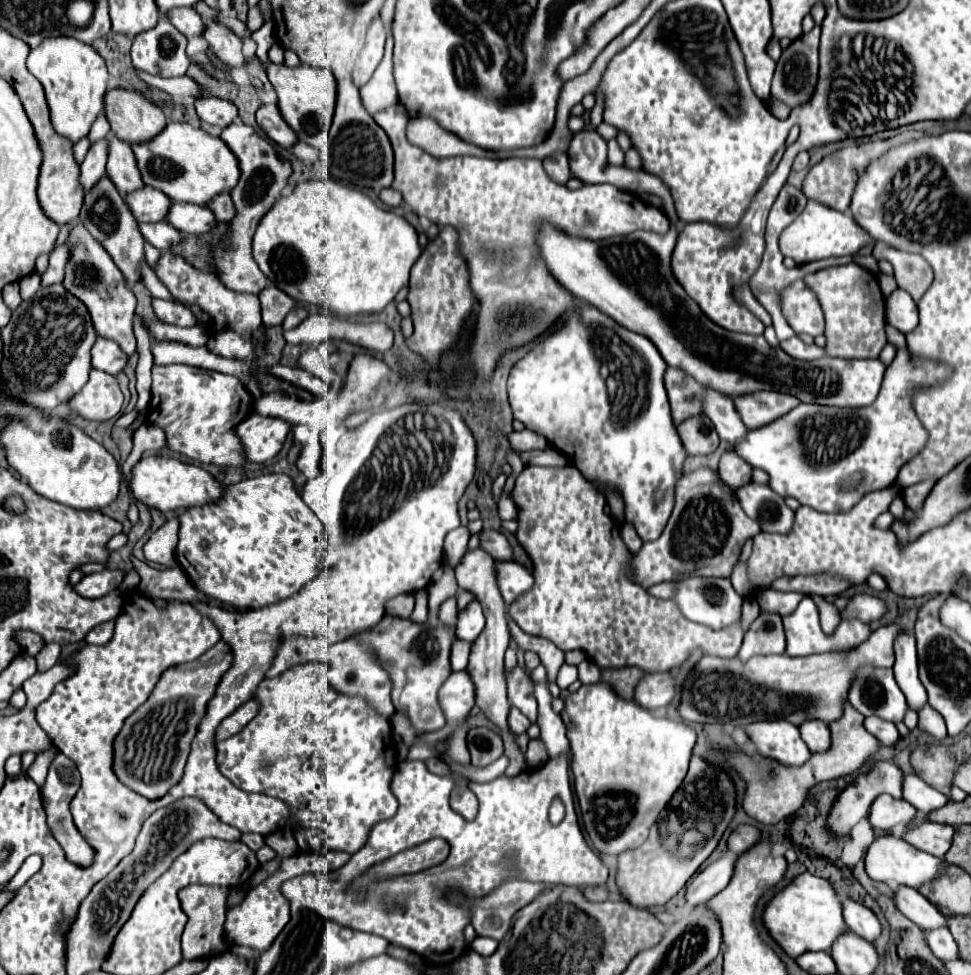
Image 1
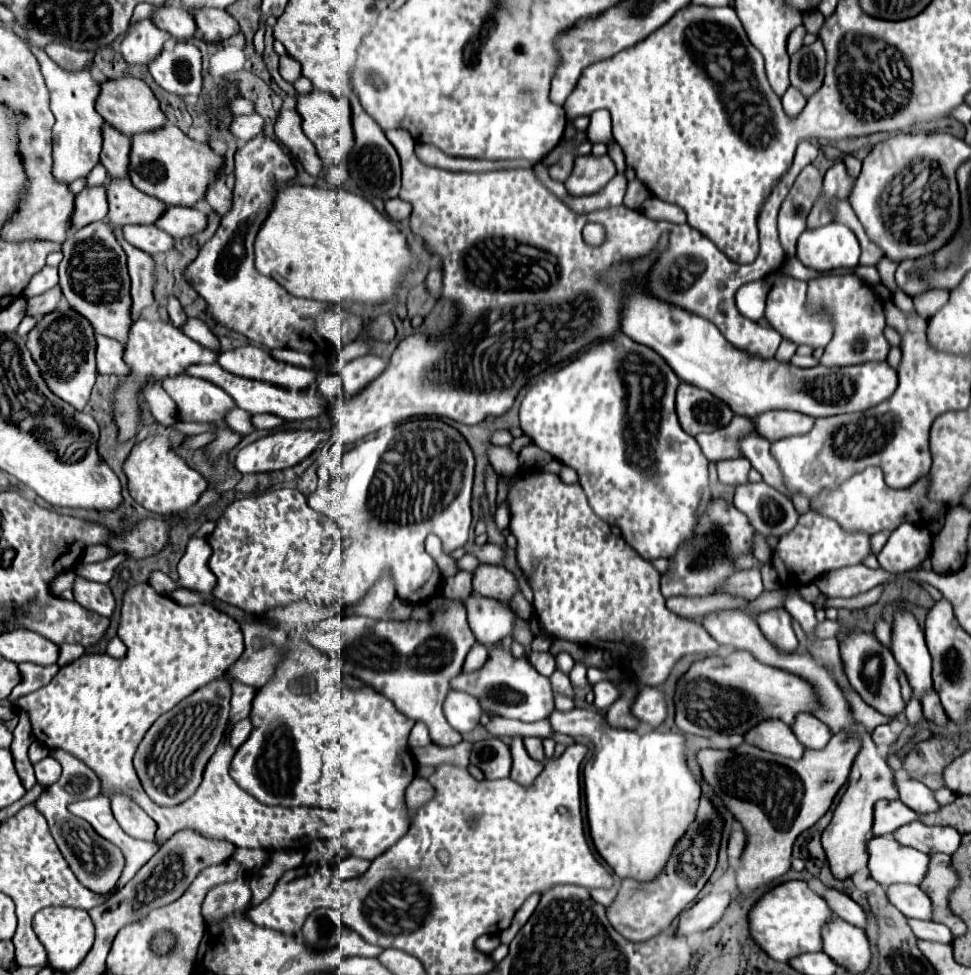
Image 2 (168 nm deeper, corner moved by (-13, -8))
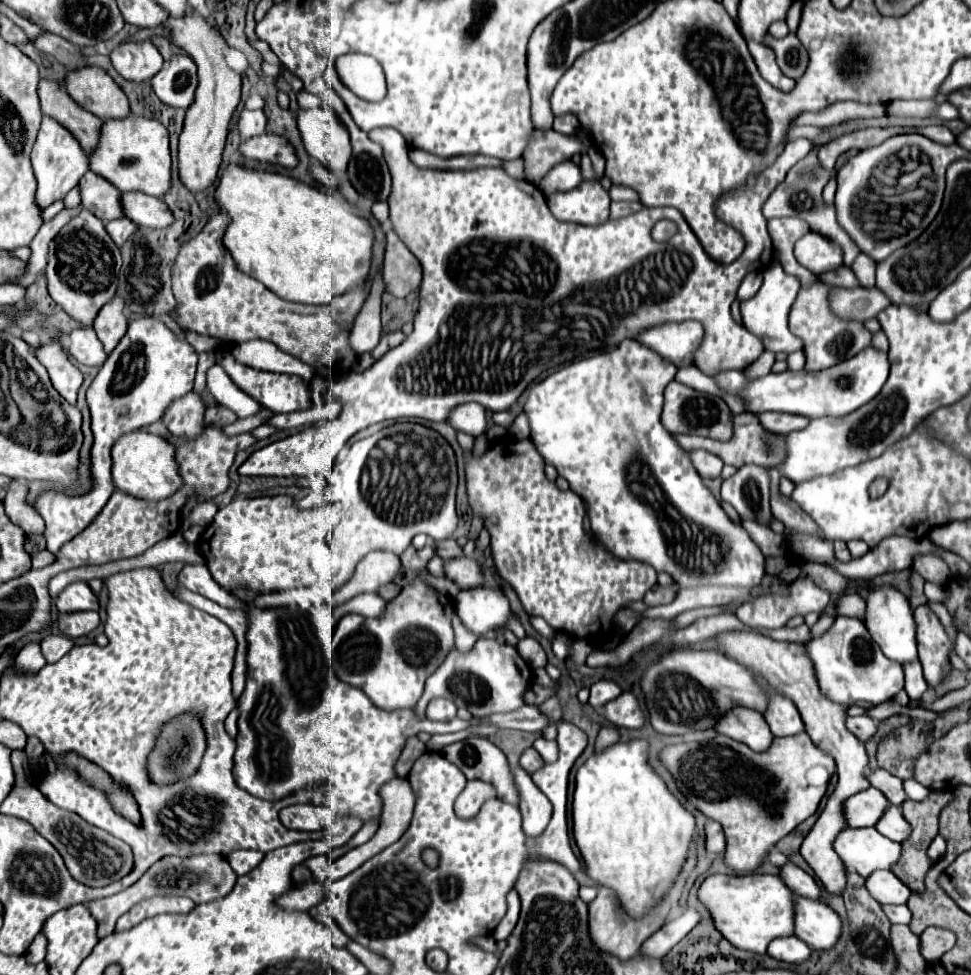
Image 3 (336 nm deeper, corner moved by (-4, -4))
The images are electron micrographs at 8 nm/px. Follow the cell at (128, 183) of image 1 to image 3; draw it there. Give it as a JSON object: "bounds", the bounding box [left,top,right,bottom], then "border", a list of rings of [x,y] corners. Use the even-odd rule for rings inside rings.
{"bounds":[38,81,102,153],"border":[[[40,81],[38,97],[42,113],[50,117],[54,115],[62,125],[66,125],[66,129],[70,129],[70,133],[74,133],[74,137],[78,137],[86,153],[94,153],[94,147],[98,147],[100,141],[98,137],[102,137],[102,119],[82,109],[64,89],[52,81]]]}

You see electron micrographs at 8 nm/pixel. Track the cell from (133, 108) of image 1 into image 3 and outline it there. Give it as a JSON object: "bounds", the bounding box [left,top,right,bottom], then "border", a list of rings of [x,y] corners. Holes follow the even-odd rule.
{"bounds":[66,67,132,119],"border":[[[82,67],[66,75],[68,95],[100,119],[124,119],[132,115],[130,101],[118,83],[98,67]]]}

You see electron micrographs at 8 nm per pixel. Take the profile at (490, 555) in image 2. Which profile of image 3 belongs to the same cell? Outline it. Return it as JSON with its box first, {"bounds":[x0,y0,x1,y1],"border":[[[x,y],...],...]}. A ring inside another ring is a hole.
{"bounds":[436,539,462,561],"border":[[[446,539],[446,541],[436,543],[436,553],[438,553],[438,557],[448,561],[454,557],[462,557],[462,547],[454,539]]]}

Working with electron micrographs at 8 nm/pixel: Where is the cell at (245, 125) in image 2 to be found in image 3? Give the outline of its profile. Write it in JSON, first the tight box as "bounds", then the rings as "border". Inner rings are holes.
{"bounds":[238,111,266,139],"border":[[[242,111],[240,113],[240,119],[238,119],[238,133],[240,133],[240,139],[248,139],[248,137],[254,137],[254,135],[260,135],[264,133],[264,127],[266,127],[266,115],[264,111]]]}

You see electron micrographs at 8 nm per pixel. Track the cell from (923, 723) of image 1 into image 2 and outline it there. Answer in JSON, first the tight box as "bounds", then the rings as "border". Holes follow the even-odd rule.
{"bounds":[921,689,947,725],"border":[[[935,689],[927,691],[923,697],[921,697],[921,705],[923,705],[923,715],[927,721],[933,721],[937,725],[945,725],[947,723],[947,715],[945,715],[945,709],[941,707],[941,701],[939,701],[939,695],[935,693]]]}

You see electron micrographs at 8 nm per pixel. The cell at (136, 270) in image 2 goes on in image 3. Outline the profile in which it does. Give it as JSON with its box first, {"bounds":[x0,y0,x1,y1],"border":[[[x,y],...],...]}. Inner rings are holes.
{"bounds":[94,297,128,353],"border":[[[114,297],[108,305],[100,309],[94,321],[94,331],[98,333],[98,339],[106,345],[106,353],[112,353],[112,349],[126,333],[128,317],[124,315],[124,307],[126,303],[122,301],[122,297]]]}

